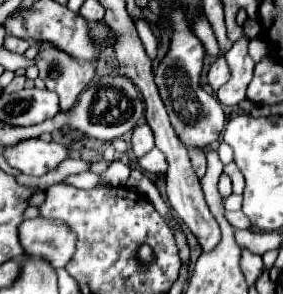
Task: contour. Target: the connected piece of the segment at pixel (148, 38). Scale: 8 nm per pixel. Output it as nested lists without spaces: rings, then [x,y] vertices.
[[[132,17],[134,19],[134,23],[136,23],[136,29],[138,29],[138,35],[140,35],[140,39],[142,39],[142,43],[144,43],[144,47],[146,47],[146,53],[148,53],[148,57],[156,57],[156,37],[154,37],[154,33],[152,33],[152,29],[148,27],[148,23],[144,21],[144,19],[140,19],[140,17]]]

